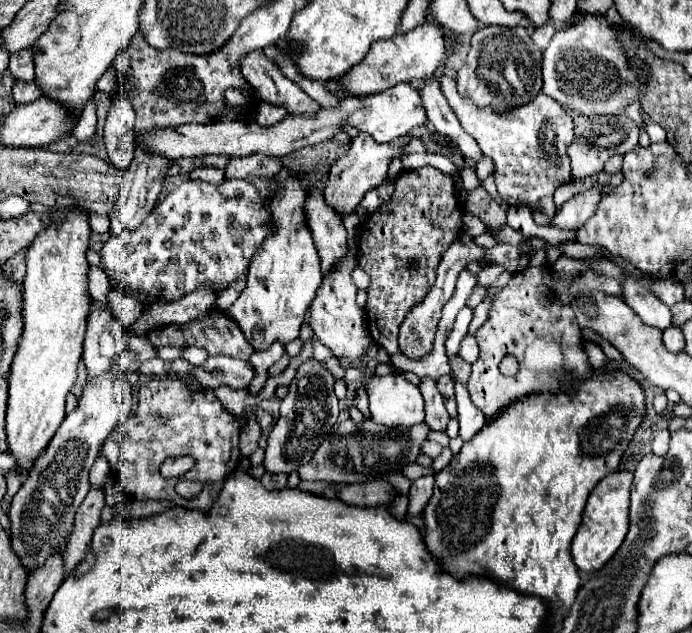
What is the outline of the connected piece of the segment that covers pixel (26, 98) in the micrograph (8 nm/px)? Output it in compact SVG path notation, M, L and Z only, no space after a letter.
M16 82L14 90L12 90L12 96L16 100L16 104L28 104L28 102L34 102L42 96L40 92L40 86L36 82Z

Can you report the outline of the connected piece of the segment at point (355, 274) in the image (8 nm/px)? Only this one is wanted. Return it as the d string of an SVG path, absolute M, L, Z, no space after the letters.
M358 265L352 272L352 280L358 289L368 291L370 287L370 278Z

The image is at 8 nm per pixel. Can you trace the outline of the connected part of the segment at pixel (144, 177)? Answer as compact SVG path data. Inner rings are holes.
M136 148L136 156L130 164L130 168L124 172L126 178L126 190L120 190L120 200L116 200L112 212L110 212L110 220L112 220L112 234L120 234L124 230L134 230L142 224L144 216L150 214L150 210L156 206L160 194L162 194L162 186L164 186L164 178L166 178L166 168L168 168L168 160L162 156L154 156L148 152L142 152L142 148Z

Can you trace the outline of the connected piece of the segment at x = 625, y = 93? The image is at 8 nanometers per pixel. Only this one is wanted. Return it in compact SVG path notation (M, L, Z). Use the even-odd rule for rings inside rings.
M580 16L578 22L566 30L554 34L552 42L544 50L542 92L554 98L562 108L578 112L584 118L598 114L624 114L626 106L640 98L636 76L624 60L622 46L616 42L620 26L606 16Z

